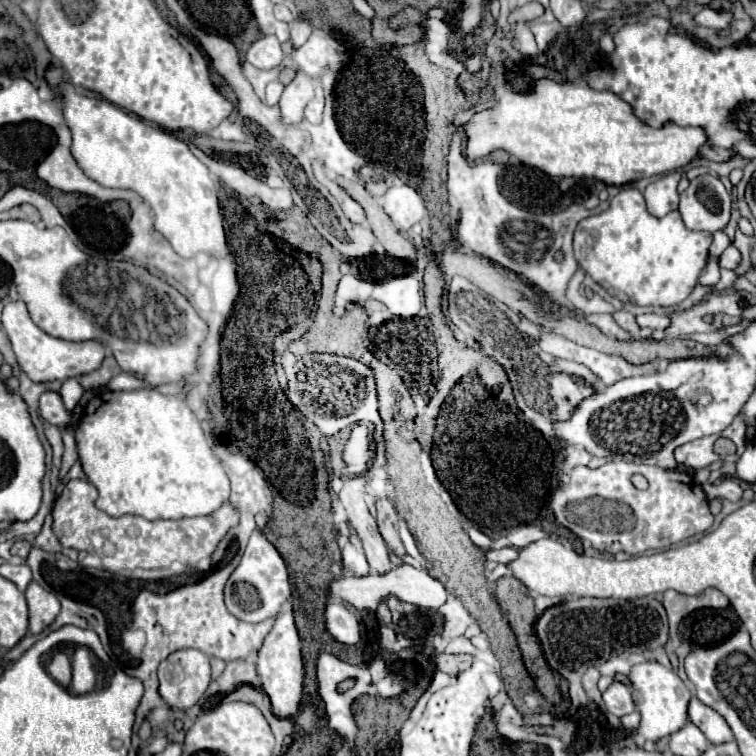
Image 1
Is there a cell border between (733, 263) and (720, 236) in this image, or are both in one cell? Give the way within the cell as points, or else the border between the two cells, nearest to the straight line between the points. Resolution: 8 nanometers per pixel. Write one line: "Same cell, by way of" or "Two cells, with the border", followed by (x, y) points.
Two cells, with the border (719, 258), (723, 254), (723, 251), (725, 251), (725, 249), (727, 249), (729, 245), (732, 245)

